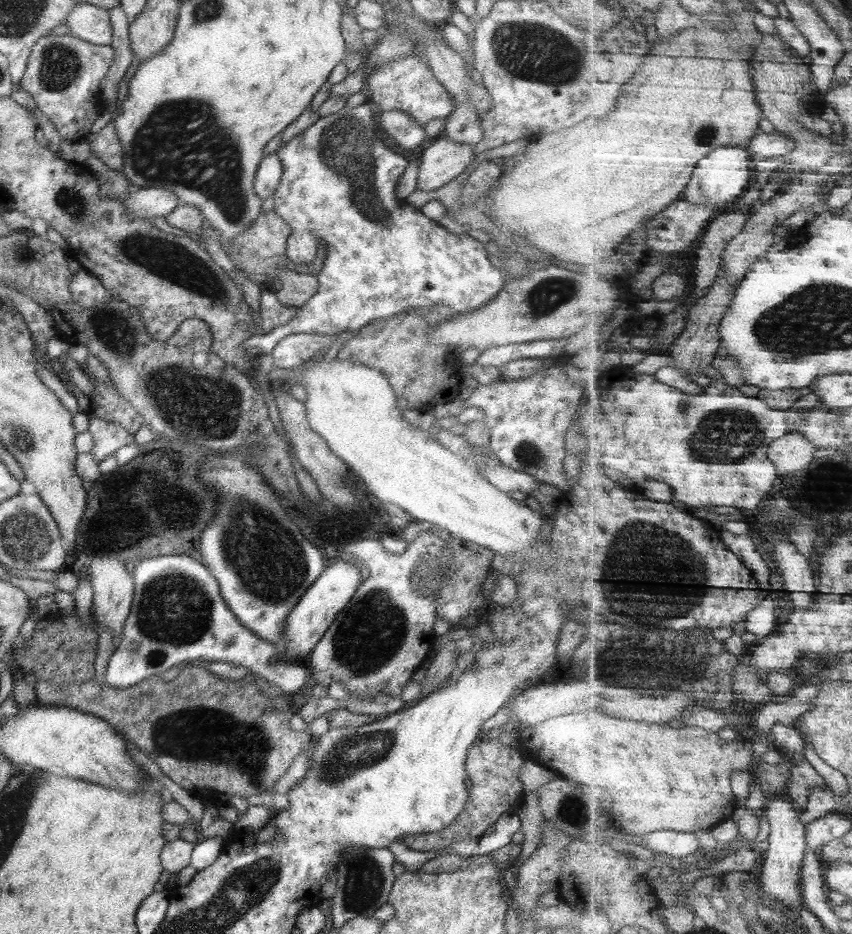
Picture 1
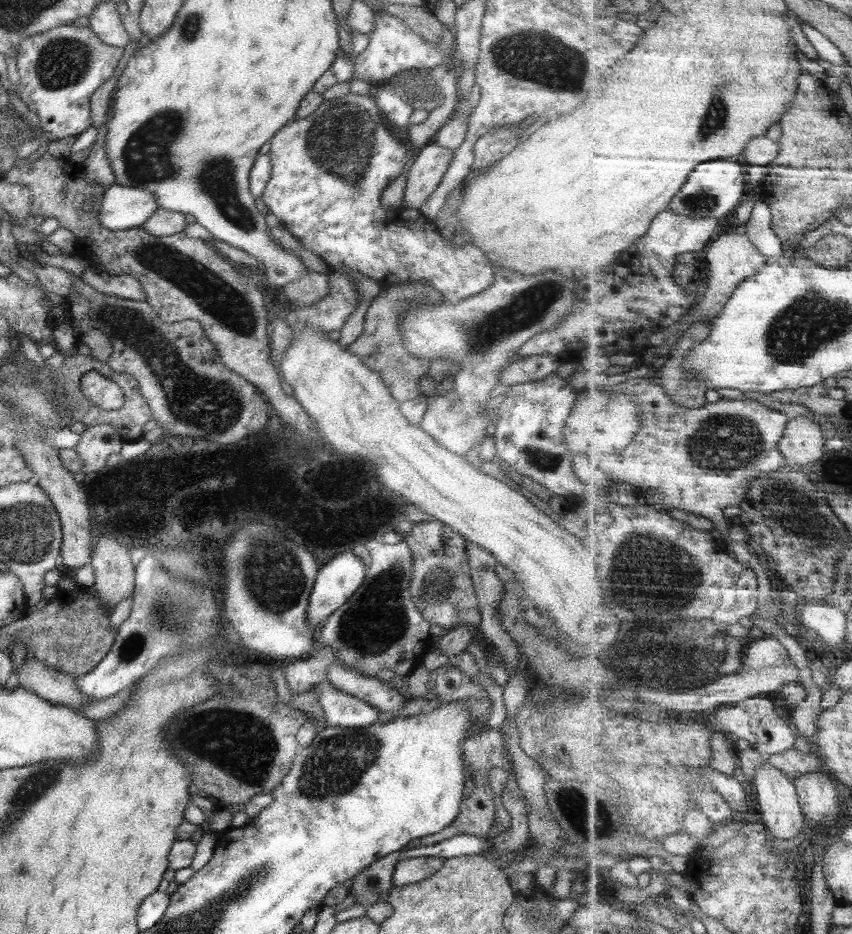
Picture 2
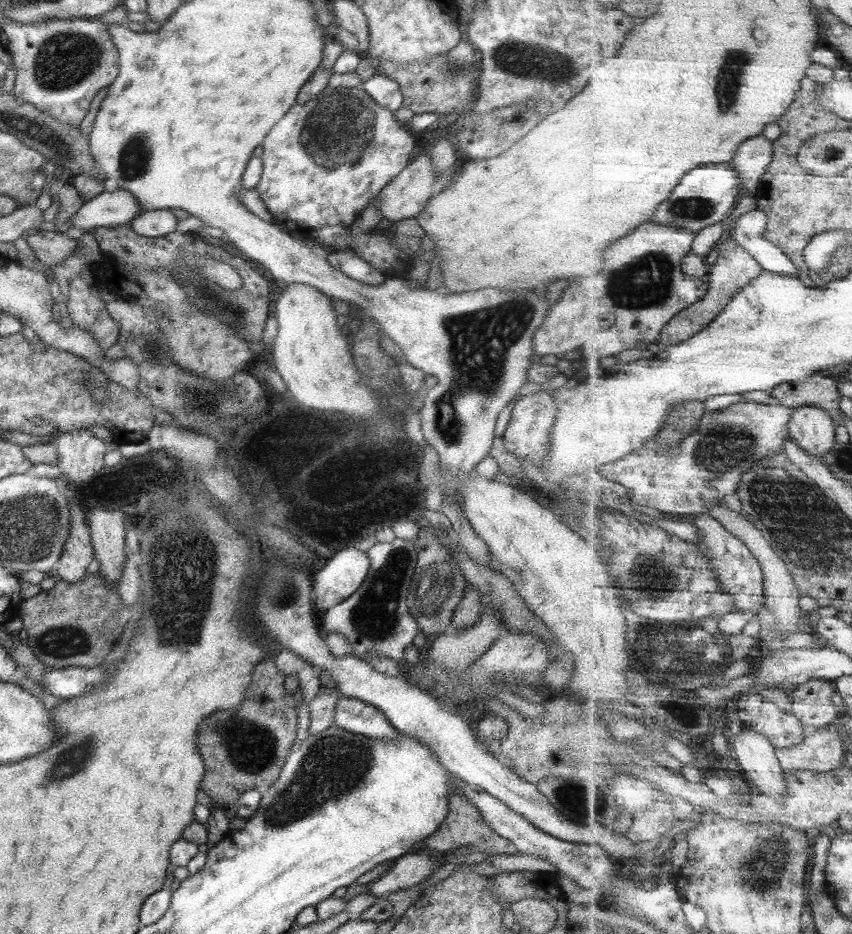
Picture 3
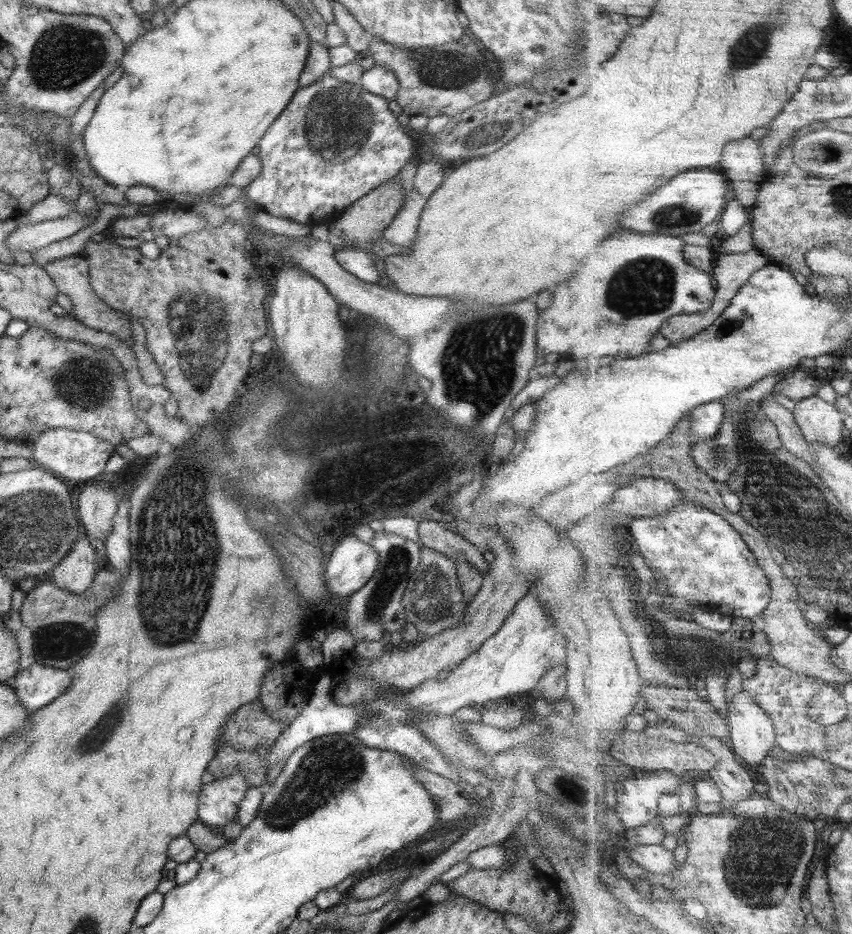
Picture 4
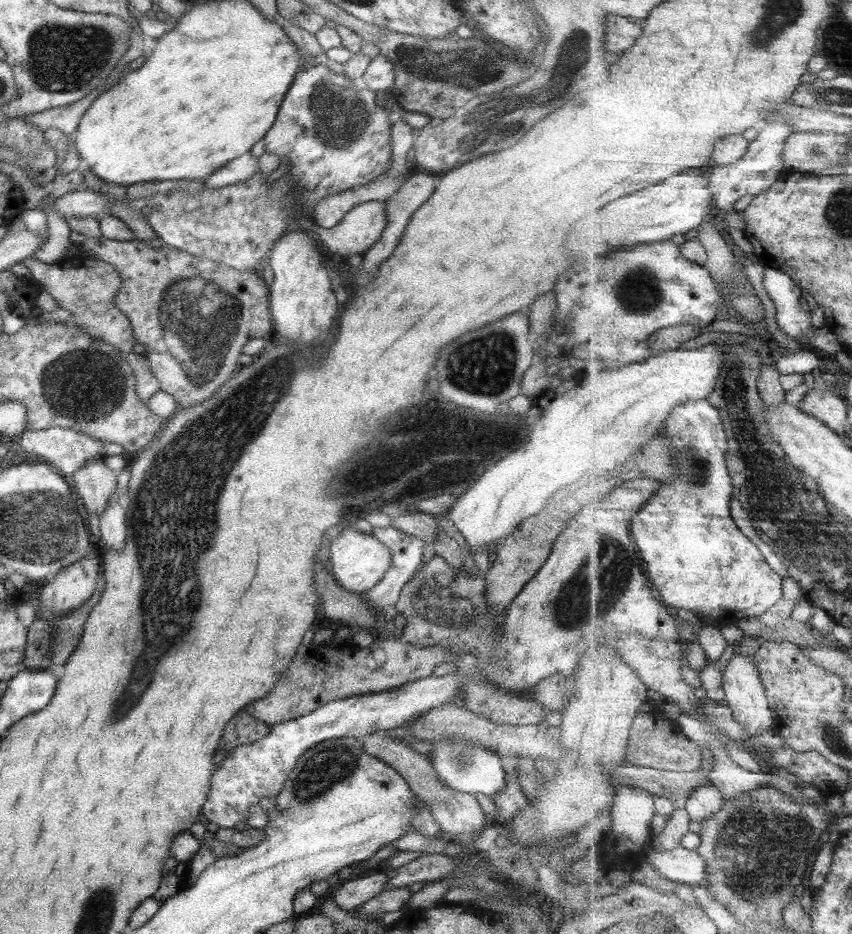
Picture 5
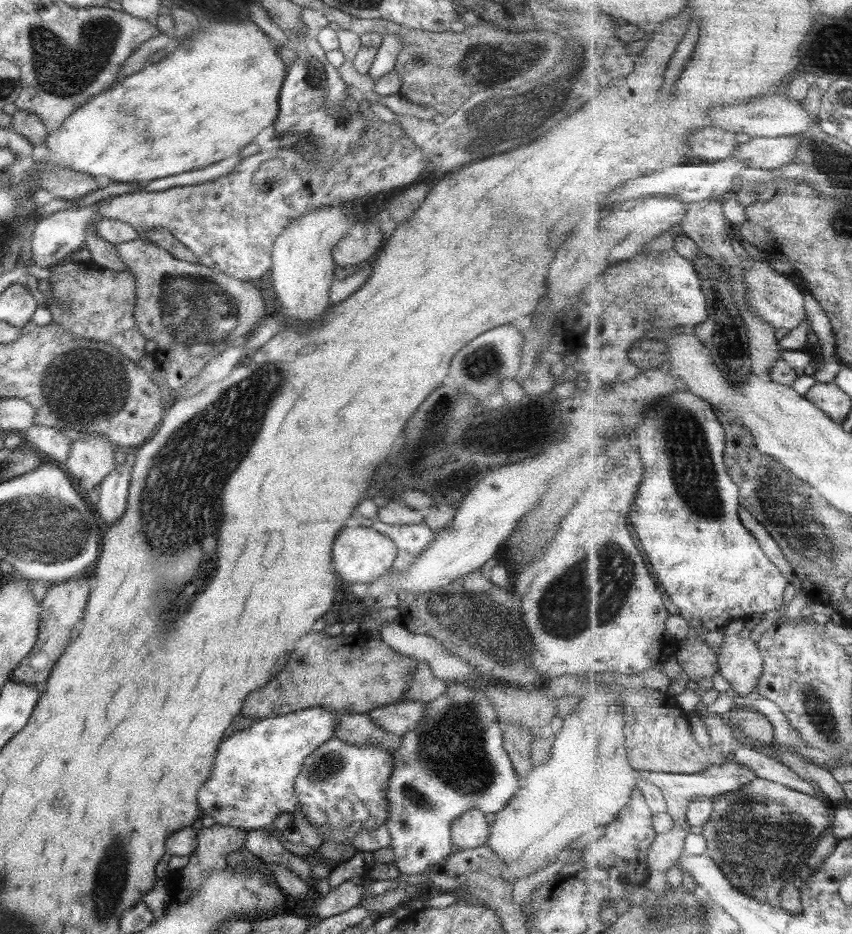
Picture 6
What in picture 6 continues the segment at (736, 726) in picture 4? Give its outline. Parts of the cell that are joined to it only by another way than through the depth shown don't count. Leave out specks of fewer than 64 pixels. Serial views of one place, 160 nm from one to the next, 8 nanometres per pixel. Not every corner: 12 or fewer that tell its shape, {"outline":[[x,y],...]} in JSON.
{"outline":[[724,634],[720,672],[736,696],[758,690],[765,661],[757,642]]}

